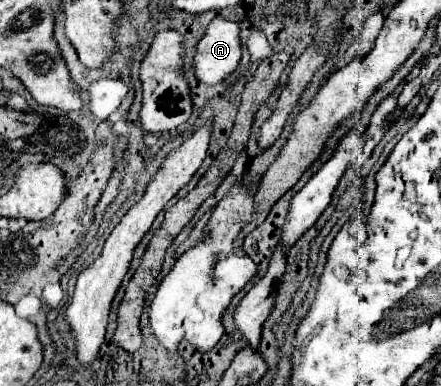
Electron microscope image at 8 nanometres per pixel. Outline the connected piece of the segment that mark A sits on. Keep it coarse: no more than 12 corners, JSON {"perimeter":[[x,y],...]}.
{"perimeter":[[213,20],[197,44],[195,74],[219,84],[241,62],[239,24]]}

